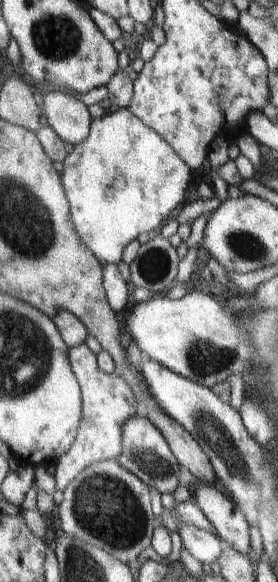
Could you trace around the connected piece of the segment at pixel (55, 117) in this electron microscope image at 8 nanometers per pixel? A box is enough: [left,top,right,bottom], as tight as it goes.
[40,92,94,146]

